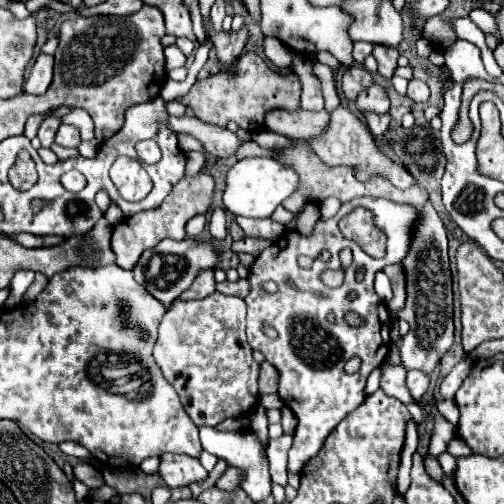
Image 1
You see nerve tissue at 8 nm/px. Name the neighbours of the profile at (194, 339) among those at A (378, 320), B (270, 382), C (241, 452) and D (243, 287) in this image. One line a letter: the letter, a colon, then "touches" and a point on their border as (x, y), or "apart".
A: touches (246, 326)
B: touches (258, 379)
C: touches (207, 425)
D: touches (229, 294)

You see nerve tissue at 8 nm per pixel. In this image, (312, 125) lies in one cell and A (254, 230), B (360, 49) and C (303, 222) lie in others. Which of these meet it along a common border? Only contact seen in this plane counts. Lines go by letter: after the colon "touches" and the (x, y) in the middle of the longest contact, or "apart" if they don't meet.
A: apart
B: apart
C: apart

